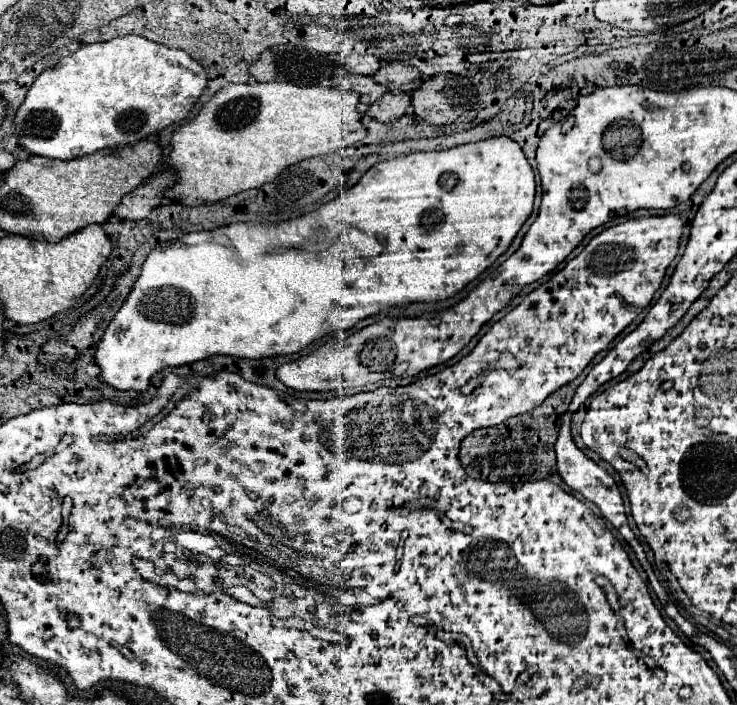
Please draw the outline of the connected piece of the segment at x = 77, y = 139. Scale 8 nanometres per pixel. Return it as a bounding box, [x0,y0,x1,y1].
[14,36,208,160]

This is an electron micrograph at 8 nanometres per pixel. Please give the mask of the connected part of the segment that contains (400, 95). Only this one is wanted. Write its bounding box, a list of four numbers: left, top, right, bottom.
[366,92,410,122]

